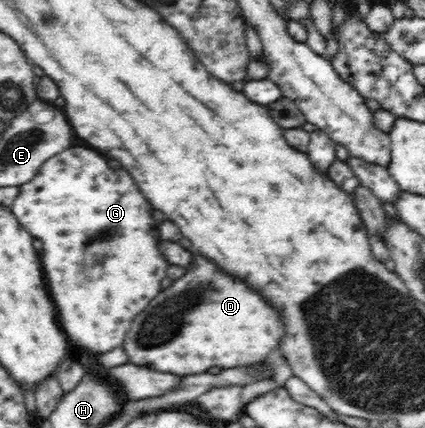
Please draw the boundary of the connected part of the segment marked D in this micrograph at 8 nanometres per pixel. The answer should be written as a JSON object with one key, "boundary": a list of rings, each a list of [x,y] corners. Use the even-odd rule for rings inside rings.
{"boundary":[[[194,252],[192,255],[192,265],[188,265],[186,273],[169,287],[161,289],[146,310],[132,321],[122,345],[129,363],[180,377],[206,373],[210,367],[230,369],[258,363],[258,359],[266,357],[274,347],[278,347],[278,341],[284,335],[280,315],[242,281],[220,273],[209,258]]]}

